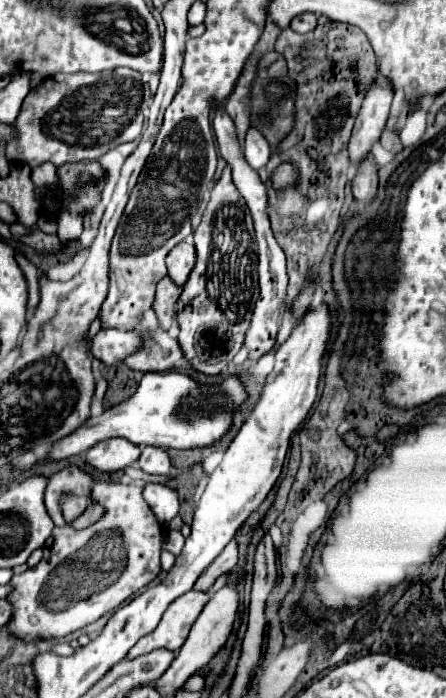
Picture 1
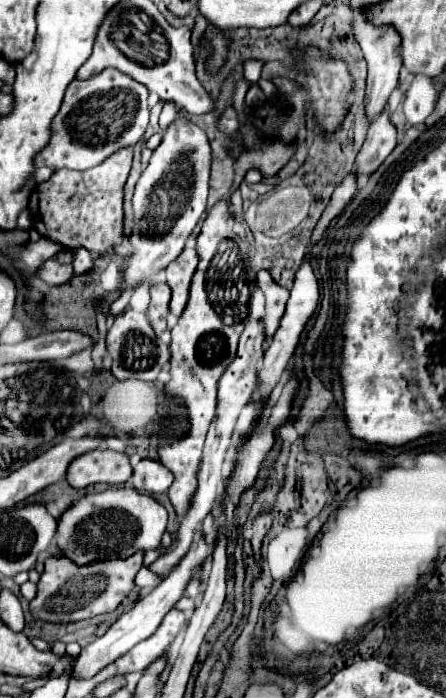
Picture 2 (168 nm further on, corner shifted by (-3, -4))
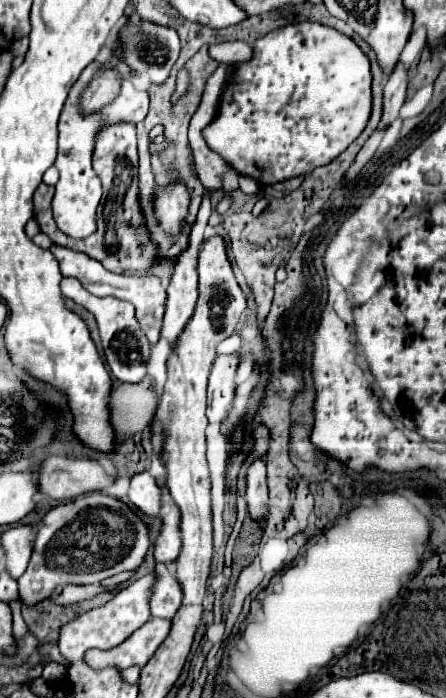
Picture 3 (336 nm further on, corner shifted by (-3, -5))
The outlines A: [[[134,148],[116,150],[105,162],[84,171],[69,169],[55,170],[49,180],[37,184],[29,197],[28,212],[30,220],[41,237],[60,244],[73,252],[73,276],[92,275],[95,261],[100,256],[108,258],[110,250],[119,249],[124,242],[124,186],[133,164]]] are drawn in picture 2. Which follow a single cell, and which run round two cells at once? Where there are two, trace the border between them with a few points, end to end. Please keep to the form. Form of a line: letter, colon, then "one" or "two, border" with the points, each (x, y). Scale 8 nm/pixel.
A: two, border (71, 249), (84, 247), (95, 260)

